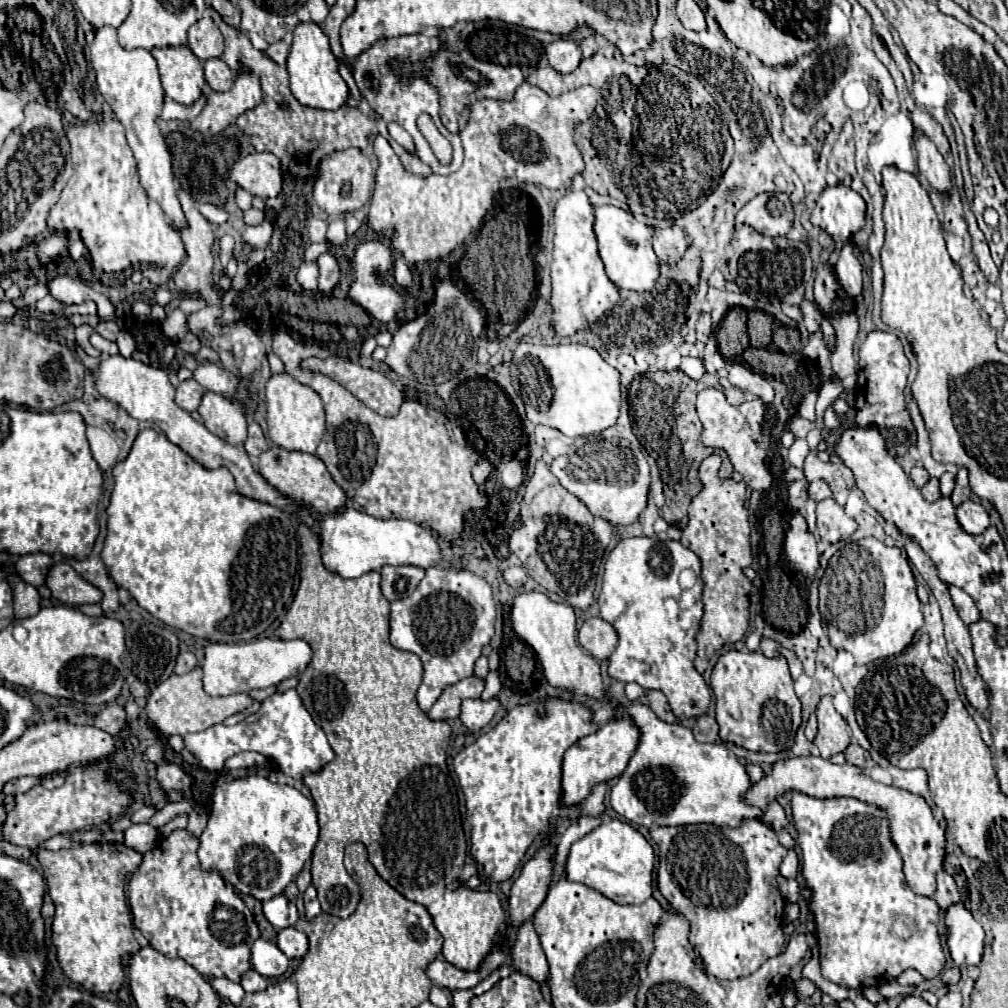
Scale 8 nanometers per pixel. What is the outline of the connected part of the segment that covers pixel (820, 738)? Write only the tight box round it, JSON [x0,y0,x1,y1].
[813,696,851,758]

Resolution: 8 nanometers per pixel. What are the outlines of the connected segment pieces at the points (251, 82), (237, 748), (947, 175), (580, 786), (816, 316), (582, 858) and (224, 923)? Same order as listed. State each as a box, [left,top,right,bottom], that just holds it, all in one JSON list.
[[191,72,261,134],[183,688,335,780],[915,136,953,198],[563,716,639,806],[801,300,823,334],[567,818,655,904],[129,830,261,982]]

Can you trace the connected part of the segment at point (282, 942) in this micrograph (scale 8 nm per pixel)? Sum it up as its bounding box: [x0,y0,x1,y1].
[277,928,309,958]

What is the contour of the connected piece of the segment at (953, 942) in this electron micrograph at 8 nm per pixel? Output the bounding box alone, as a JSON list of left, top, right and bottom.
[945,902,983,968]

